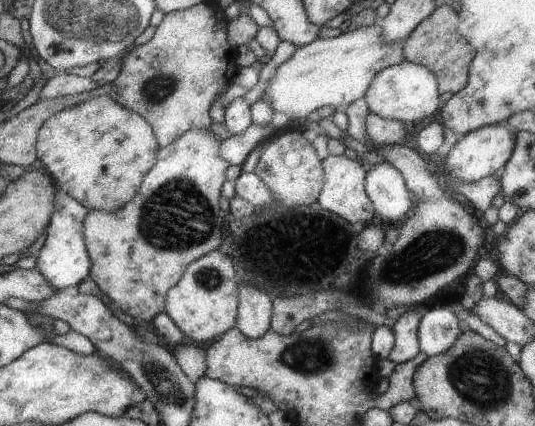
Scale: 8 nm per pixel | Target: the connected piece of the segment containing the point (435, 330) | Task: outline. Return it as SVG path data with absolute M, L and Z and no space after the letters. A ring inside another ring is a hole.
M430 306L419 326L420 350L428 357L443 354L462 333L459 321L450 306Z

